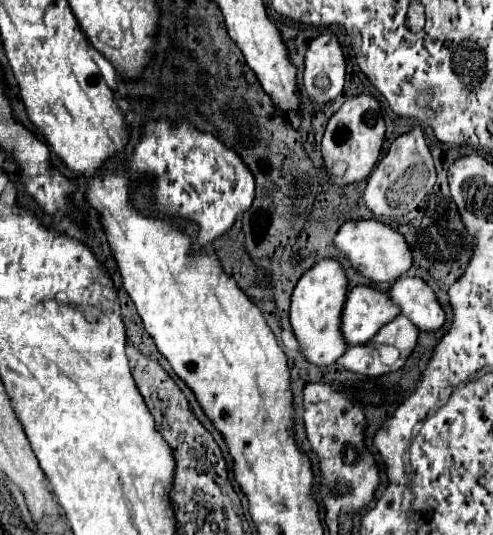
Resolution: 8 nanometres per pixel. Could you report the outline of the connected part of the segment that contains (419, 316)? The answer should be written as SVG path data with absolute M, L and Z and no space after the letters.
M401 277L393 283L389 295L421 331L439 331L447 321L435 291L423 279Z

